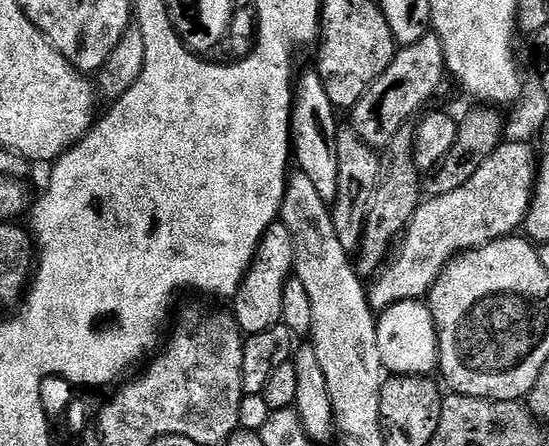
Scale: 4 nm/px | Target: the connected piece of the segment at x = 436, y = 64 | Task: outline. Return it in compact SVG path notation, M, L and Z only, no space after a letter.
M429 34L412 45L401 47L390 66L373 82L364 99L356 104L351 113L351 127L361 141L376 150L386 148L394 134L405 127L407 119L412 115L415 117L425 107L423 104L431 98L440 79L446 76L446 69L444 50L435 35Z

